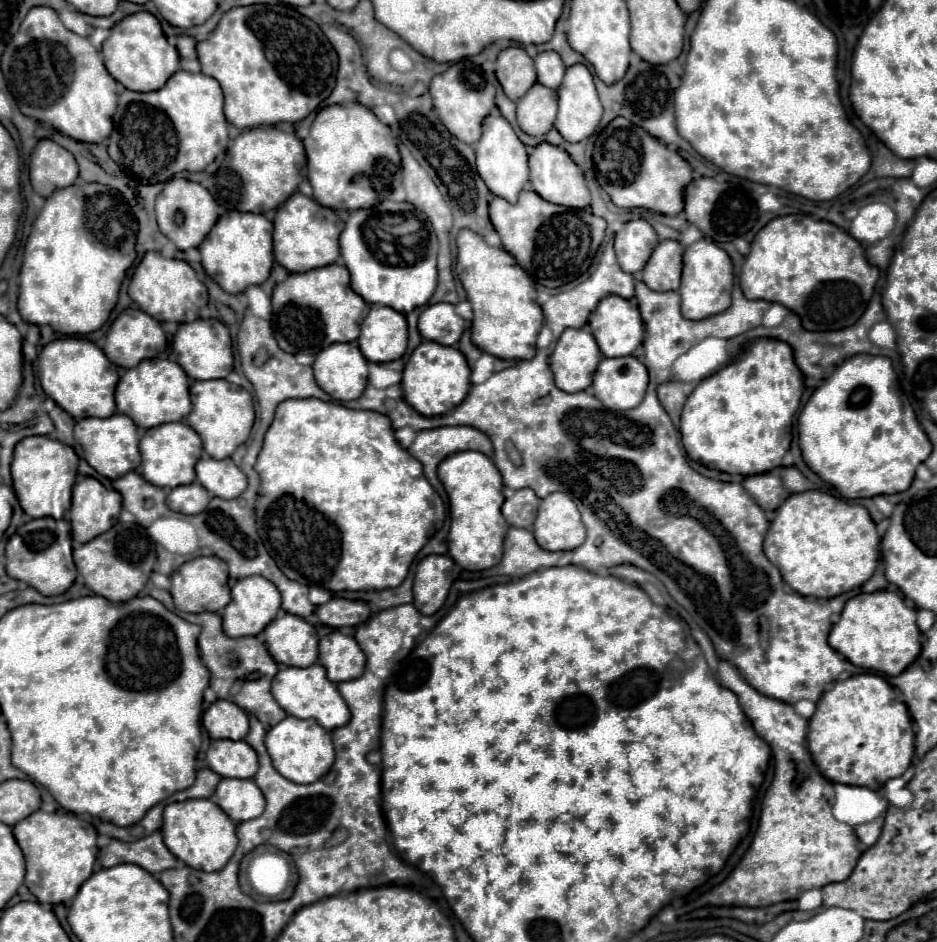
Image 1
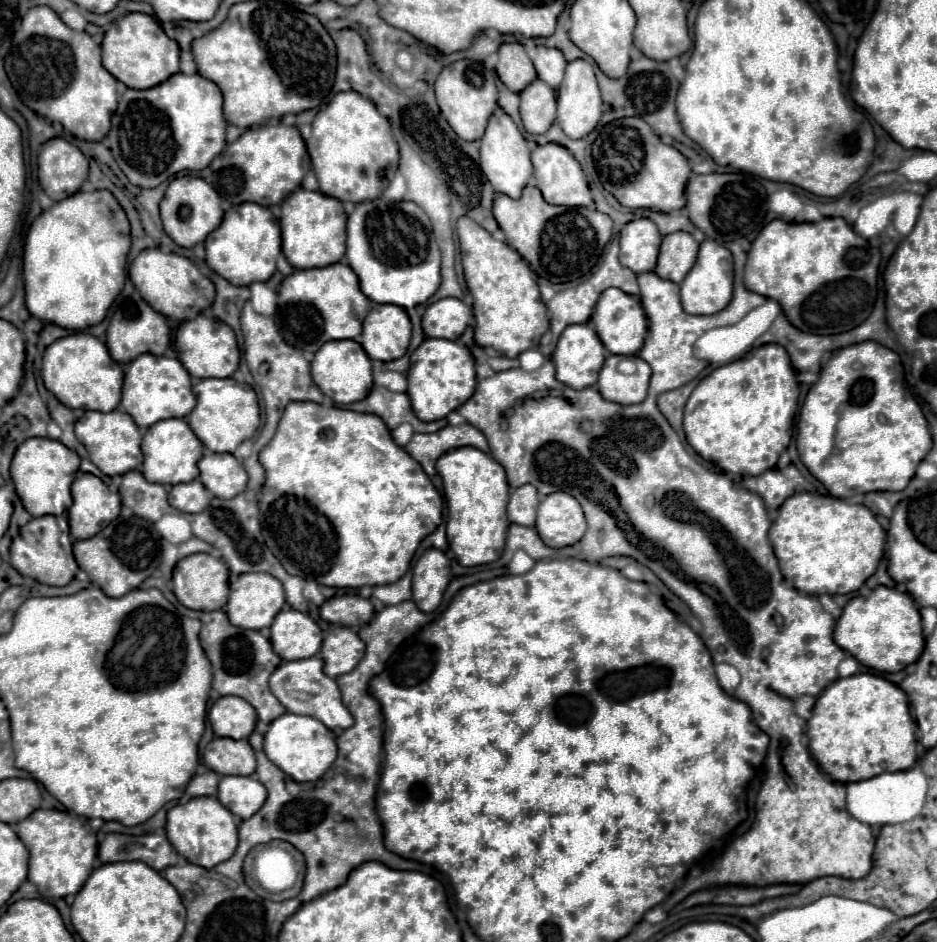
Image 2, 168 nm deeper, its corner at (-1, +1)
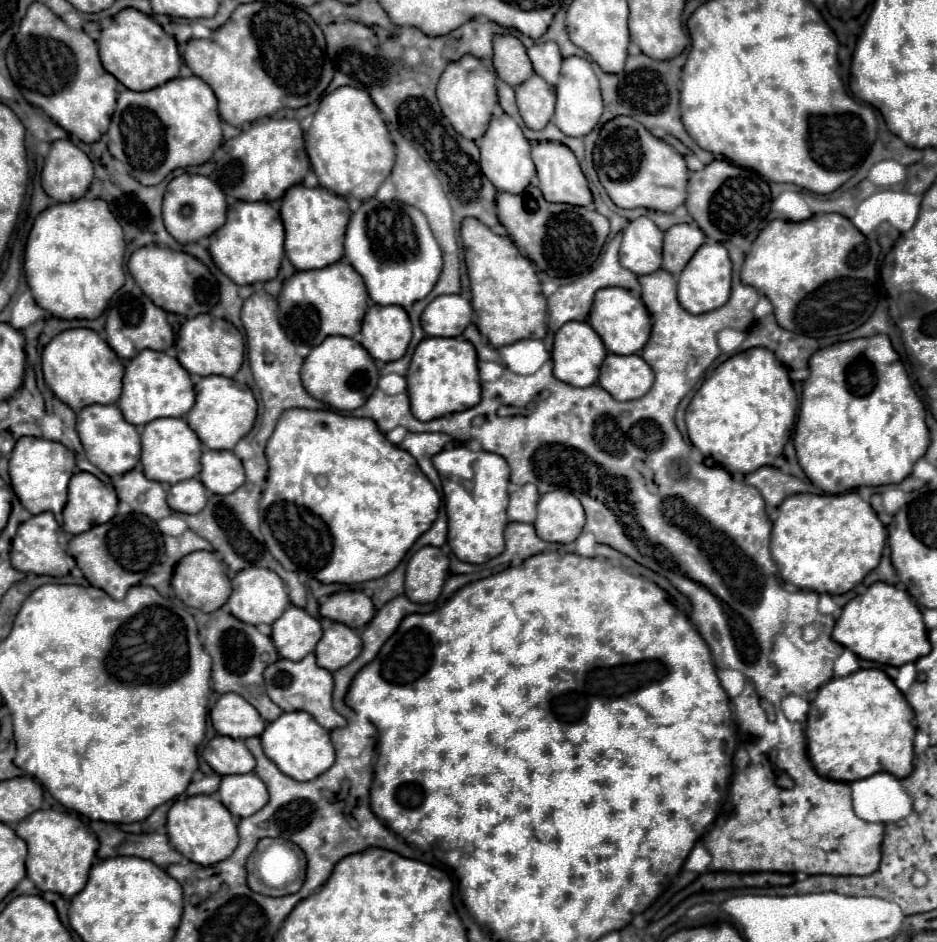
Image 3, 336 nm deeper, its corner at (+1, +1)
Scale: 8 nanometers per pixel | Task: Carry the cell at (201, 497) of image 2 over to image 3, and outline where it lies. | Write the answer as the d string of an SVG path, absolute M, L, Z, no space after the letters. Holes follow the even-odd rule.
M196 477L180 481L172 485L168 491L168 505L178 513L200 513L206 503L208 503L208 491L204 489L204 485L200 485Z

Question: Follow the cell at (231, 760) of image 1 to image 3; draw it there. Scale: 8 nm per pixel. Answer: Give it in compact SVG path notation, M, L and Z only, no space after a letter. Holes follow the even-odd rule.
M216 735L214 739L210 739L208 745L202 749L202 757L218 775L250 773L256 765L244 741L224 735Z

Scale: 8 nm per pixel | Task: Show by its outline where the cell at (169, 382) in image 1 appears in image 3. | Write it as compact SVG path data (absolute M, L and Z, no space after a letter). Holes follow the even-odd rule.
M140 351L126 365L124 389L118 401L124 419L132 425L146 425L160 417L182 417L195 403L195 390L190 373L174 359L162 351Z

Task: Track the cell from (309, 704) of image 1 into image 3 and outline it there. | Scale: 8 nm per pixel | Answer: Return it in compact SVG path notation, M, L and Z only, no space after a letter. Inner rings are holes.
M312 653L306 655L302 661L278 659L276 663L268 665L268 669L264 671L264 679L266 679L268 697L282 711L306 711L328 731L346 725L346 719L342 715L338 715L332 707L332 689L334 689L332 673L328 673L326 669L320 669L316 665L316 657Z

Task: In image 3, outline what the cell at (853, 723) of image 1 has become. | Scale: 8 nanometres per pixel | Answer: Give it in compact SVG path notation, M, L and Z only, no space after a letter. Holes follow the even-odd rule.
M860 669L846 677L834 677L816 691L810 703L808 757L814 769L832 781L858 781L878 773L878 767L900 779L908 777L914 761L914 735L912 707L880 669Z

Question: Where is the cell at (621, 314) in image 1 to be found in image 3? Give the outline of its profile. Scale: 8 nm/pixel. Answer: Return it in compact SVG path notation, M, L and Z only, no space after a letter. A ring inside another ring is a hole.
M606 287L606 289L596 291L588 323L602 337L606 349L610 353L616 353L616 355L638 353L650 337L650 313L648 313L648 309L644 307L642 299L634 297L630 291L620 289L620 287Z

